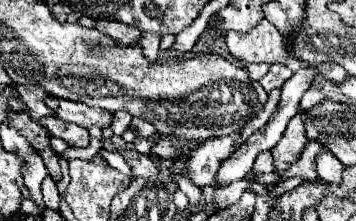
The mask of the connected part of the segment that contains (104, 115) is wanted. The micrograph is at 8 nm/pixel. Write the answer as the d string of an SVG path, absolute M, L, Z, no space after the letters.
M48 96L46 98L48 108L52 108L56 112L58 118L62 118L64 122L74 122L82 128L90 128L90 126L98 126L98 128L110 128L112 126L112 114L108 110L102 108L92 108L88 104L82 102L70 102L70 100L62 100L56 96Z

